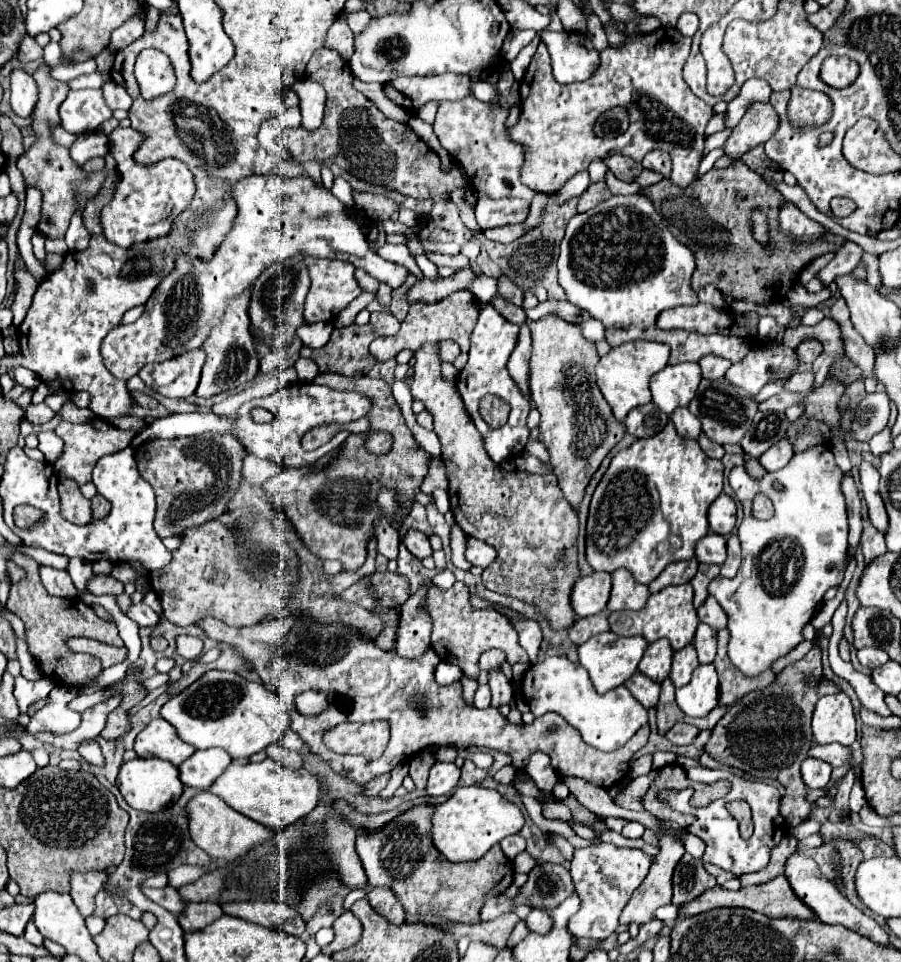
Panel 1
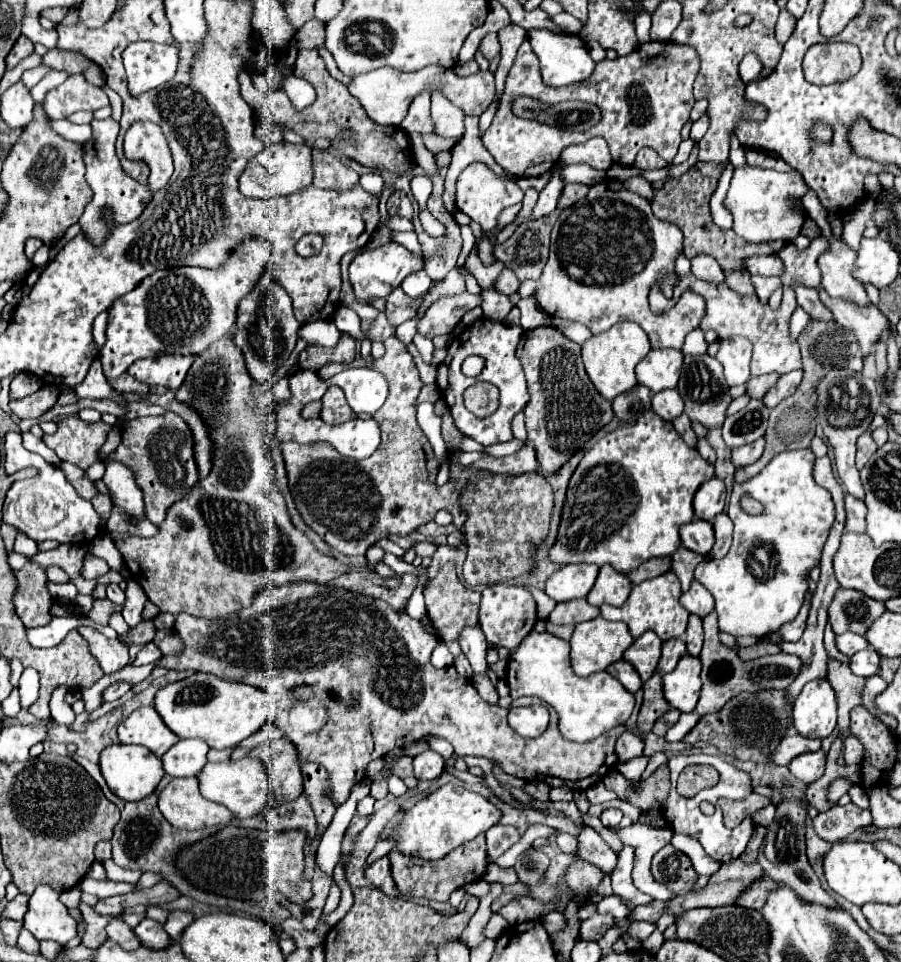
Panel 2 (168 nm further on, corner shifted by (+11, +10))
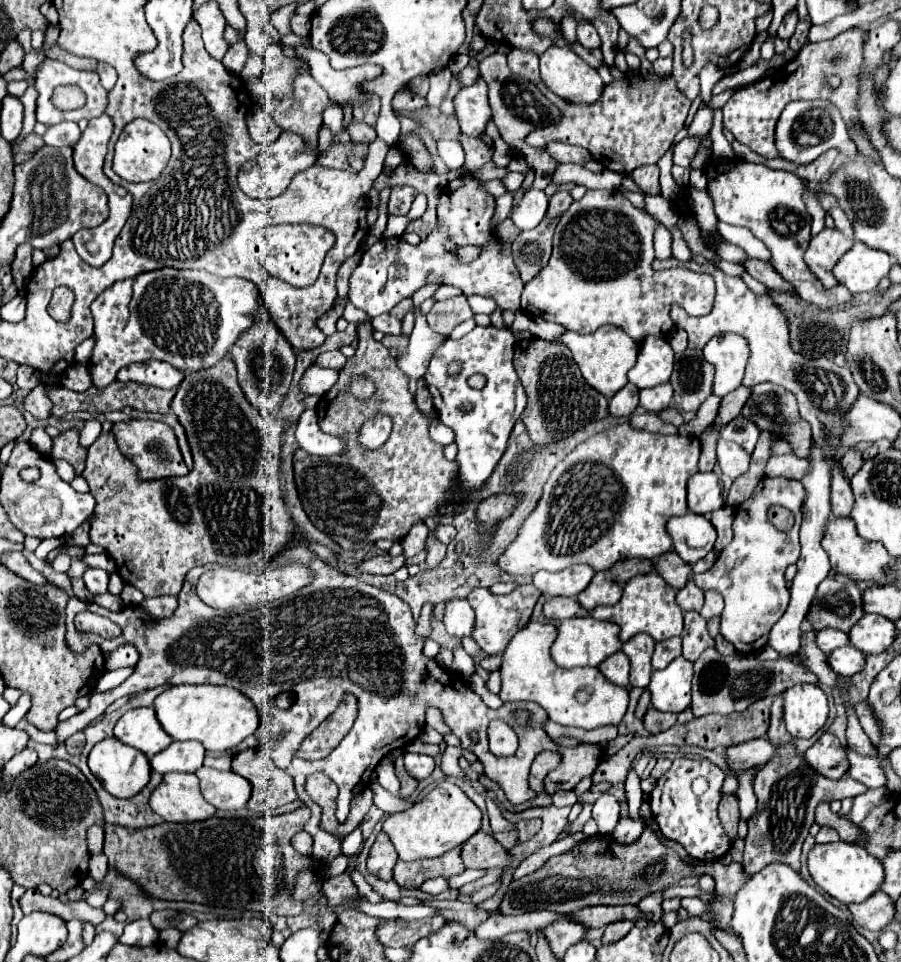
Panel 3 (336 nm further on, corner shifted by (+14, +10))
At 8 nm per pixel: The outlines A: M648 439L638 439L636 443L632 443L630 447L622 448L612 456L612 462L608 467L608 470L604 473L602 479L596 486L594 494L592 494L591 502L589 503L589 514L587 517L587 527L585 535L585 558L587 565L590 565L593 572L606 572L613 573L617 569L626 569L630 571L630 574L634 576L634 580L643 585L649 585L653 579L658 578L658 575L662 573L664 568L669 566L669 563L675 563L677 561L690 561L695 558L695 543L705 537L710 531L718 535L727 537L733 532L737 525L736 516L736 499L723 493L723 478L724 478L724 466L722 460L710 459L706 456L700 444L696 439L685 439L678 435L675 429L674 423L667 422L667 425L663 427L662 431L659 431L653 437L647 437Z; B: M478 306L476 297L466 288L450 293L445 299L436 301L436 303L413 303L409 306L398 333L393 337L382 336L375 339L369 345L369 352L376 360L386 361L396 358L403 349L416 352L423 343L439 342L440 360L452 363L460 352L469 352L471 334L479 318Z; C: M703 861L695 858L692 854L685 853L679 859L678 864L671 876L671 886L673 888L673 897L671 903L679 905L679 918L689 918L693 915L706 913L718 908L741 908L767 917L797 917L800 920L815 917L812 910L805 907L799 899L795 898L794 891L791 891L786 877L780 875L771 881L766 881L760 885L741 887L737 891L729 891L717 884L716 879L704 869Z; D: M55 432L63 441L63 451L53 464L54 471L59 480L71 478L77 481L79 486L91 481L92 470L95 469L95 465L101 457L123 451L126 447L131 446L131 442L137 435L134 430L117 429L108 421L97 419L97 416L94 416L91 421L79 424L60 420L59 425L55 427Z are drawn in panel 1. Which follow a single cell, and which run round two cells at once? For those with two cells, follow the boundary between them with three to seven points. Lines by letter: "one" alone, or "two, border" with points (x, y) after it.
A: two, border (722, 493), (707, 508), (707, 523), (710, 530)
B: two, border (439, 342), (451, 339), (461, 351)
C: two, border (718, 885), (705, 890), (680, 906)
D: one

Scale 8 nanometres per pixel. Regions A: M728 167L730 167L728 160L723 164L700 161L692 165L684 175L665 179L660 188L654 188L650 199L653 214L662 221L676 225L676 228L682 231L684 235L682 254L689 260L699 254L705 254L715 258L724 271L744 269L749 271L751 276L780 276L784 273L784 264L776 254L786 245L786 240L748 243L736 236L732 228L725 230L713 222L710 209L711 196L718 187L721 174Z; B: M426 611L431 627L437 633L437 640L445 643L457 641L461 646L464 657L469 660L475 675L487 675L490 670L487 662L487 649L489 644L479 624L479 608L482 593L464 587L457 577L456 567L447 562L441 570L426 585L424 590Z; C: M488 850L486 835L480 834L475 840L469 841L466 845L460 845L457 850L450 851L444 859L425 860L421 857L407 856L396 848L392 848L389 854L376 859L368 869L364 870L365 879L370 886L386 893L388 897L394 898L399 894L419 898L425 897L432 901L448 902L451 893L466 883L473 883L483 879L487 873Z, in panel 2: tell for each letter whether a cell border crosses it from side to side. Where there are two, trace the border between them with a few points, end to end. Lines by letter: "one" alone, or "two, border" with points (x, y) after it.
A: two, border (775, 255), (762, 253), (750, 256), (743, 264), (745, 269)
B: two, border (479, 626), (468, 625), (459, 634), (458, 642)
C: two, border (386, 856), (392, 880), (399, 893)

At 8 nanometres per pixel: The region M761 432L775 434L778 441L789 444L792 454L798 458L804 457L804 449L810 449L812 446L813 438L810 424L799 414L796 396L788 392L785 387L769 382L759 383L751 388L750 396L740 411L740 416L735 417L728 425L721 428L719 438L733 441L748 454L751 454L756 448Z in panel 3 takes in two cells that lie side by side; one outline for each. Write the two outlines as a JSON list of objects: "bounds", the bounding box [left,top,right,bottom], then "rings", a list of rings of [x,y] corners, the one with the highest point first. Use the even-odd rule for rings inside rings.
[{"bounds":[740,383,812,457],"rings":[[[759,383],[751,388],[750,396],[740,411],[740,416],[755,422],[758,430],[775,434],[778,441],[785,442],[791,447],[792,454],[796,457],[804,457],[804,449],[812,446],[812,432],[810,424],[802,419],[796,396],[788,392],[785,387],[773,385],[773,383]]]},{"bounds":[719,416,761,454],"rings":[[[742,416],[735,417],[719,431],[719,438],[737,443],[748,454],[754,452],[760,435],[761,431],[755,422]]]}]

